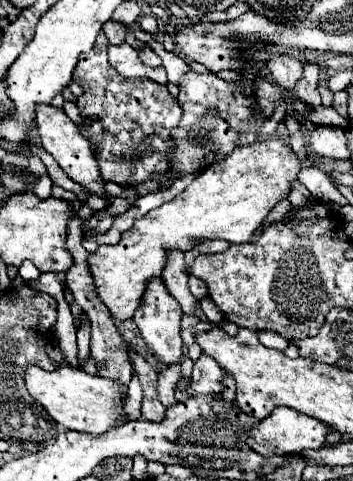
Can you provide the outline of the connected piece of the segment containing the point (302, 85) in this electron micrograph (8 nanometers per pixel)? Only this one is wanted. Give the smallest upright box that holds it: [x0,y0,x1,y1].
[294,62,320,106]

